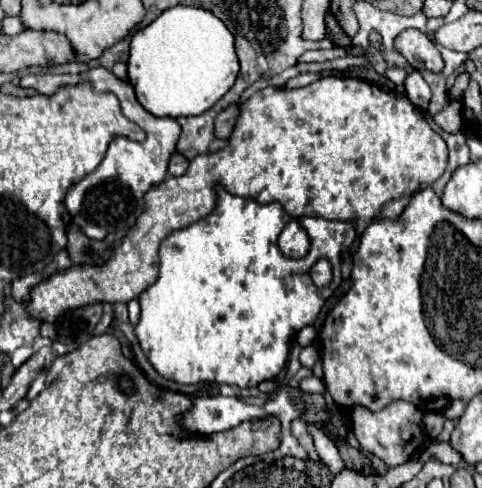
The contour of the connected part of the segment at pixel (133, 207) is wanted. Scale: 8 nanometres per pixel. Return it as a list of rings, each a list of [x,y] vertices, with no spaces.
[[[92,68],[84,74],[24,76],[20,80],[20,86],[22,88],[34,88],[38,94],[44,94],[44,96],[52,96],[64,86],[76,86],[76,84],[84,84],[84,82],[92,84],[92,88],[96,92],[116,94],[118,100],[120,100],[122,114],[128,120],[136,122],[146,132],[146,140],[142,144],[134,142],[134,140],[128,140],[128,138],[122,138],[122,136],[114,138],[110,142],[108,152],[106,152],[104,160],[100,162],[100,166],[94,172],[86,174],[80,182],[76,182],[66,194],[66,208],[68,208],[74,224],[78,224],[80,230],[84,230],[84,234],[88,238],[102,240],[108,232],[128,230],[136,224],[136,218],[144,212],[144,194],[152,186],[156,186],[158,182],[162,182],[166,178],[168,160],[170,160],[170,156],[176,148],[176,138],[180,136],[180,126],[174,118],[158,118],[154,114],[148,114],[148,110],[144,110],[144,106],[140,106],[132,86],[118,80],[106,68]]]

